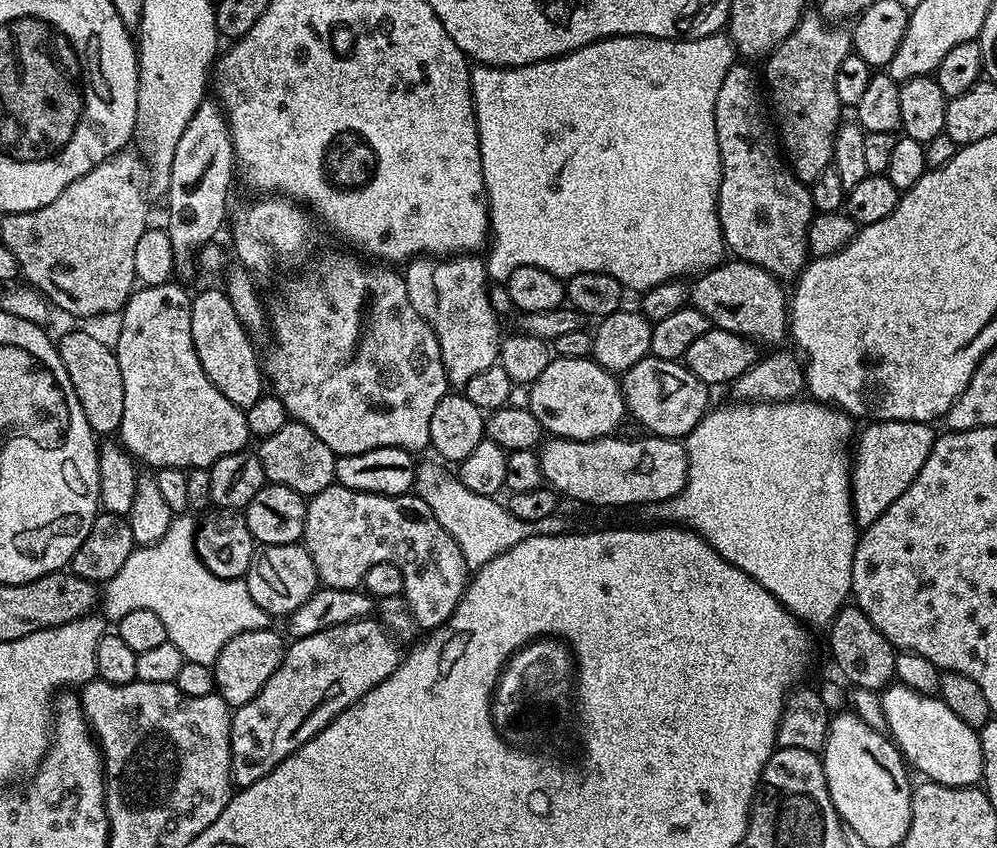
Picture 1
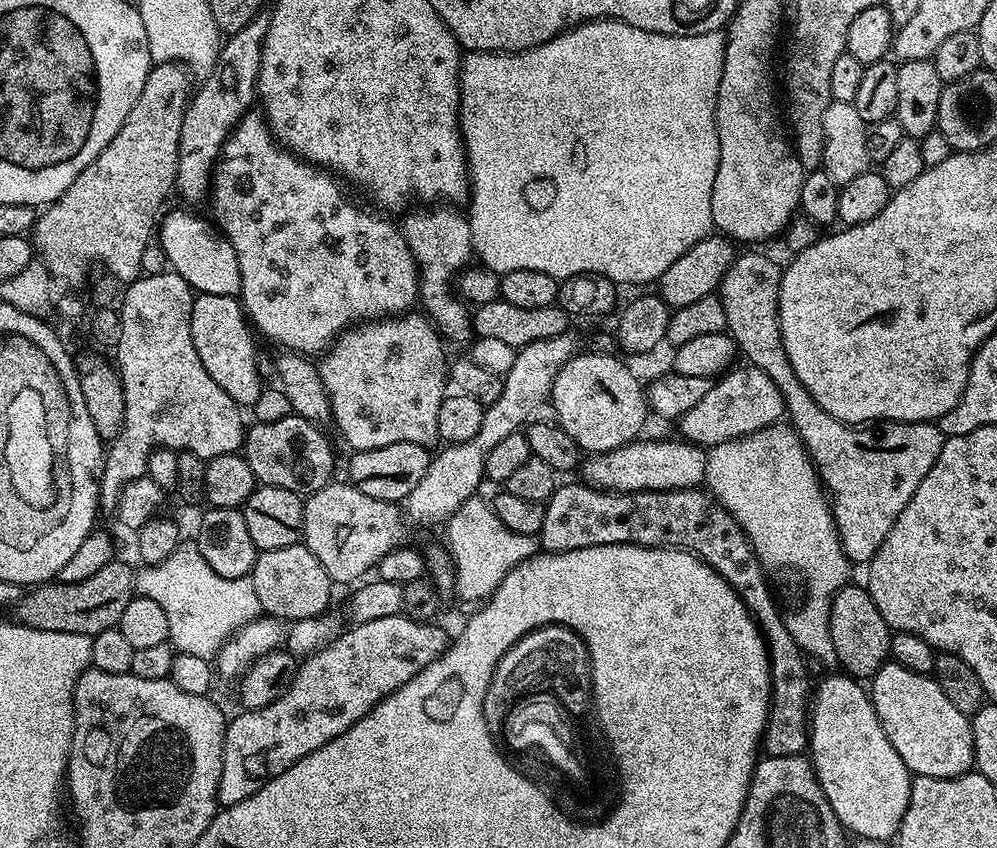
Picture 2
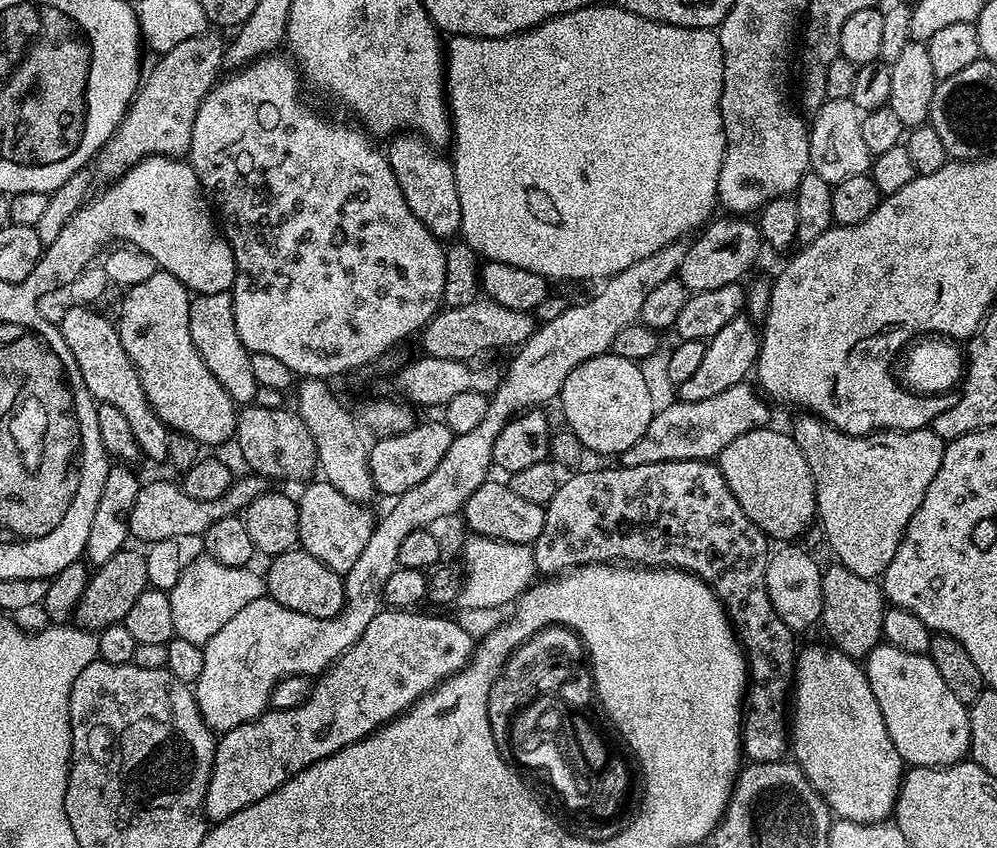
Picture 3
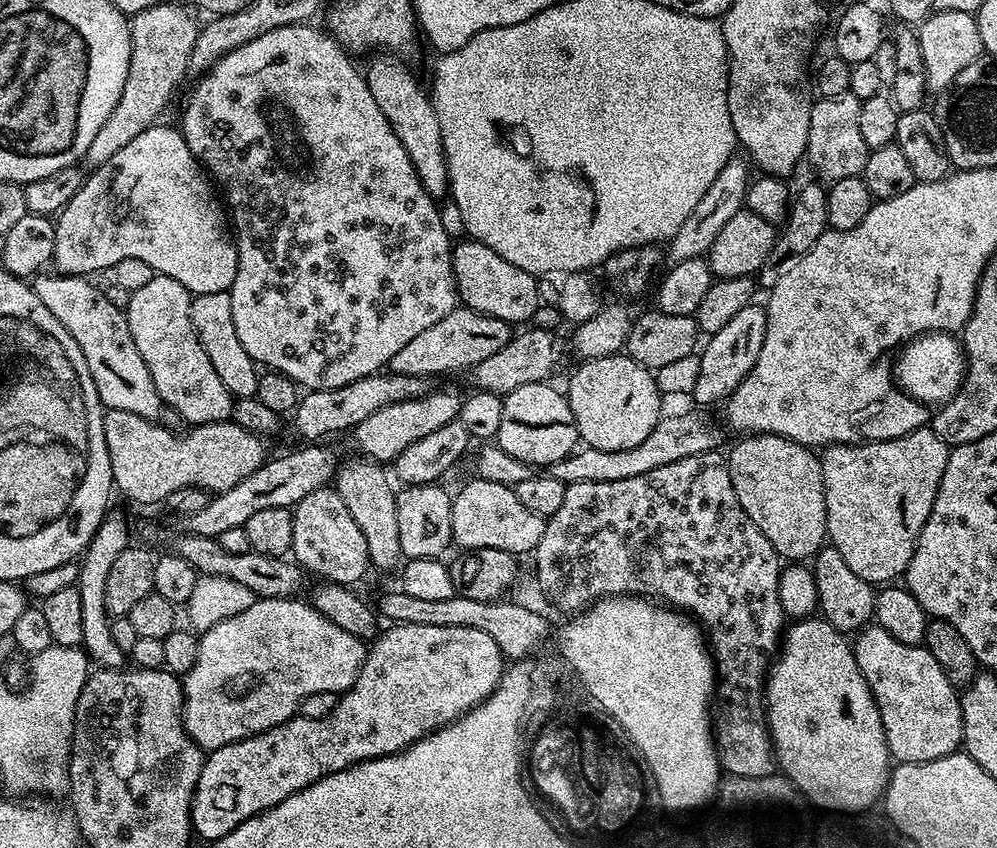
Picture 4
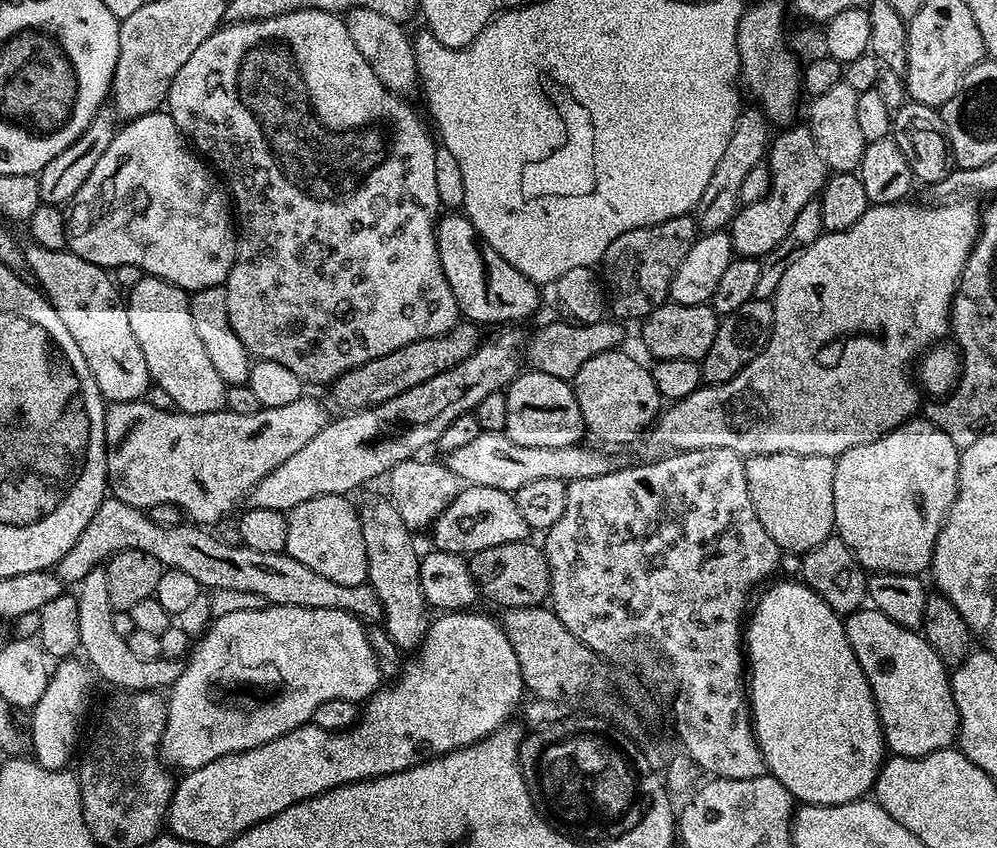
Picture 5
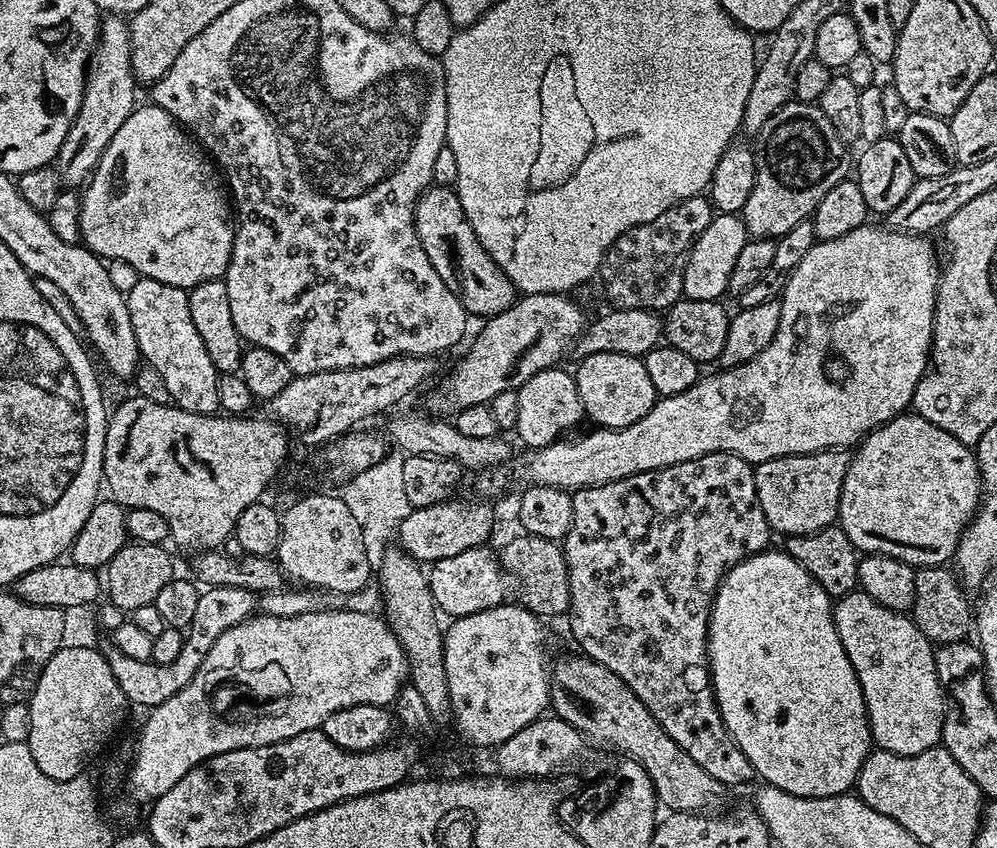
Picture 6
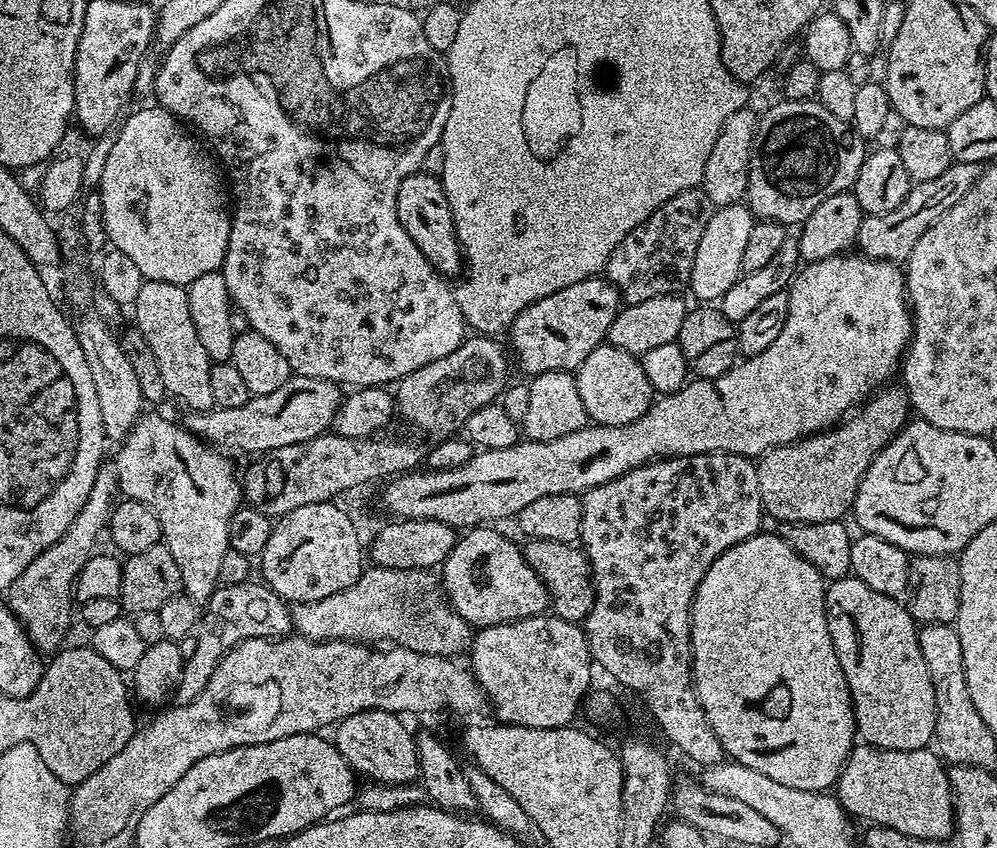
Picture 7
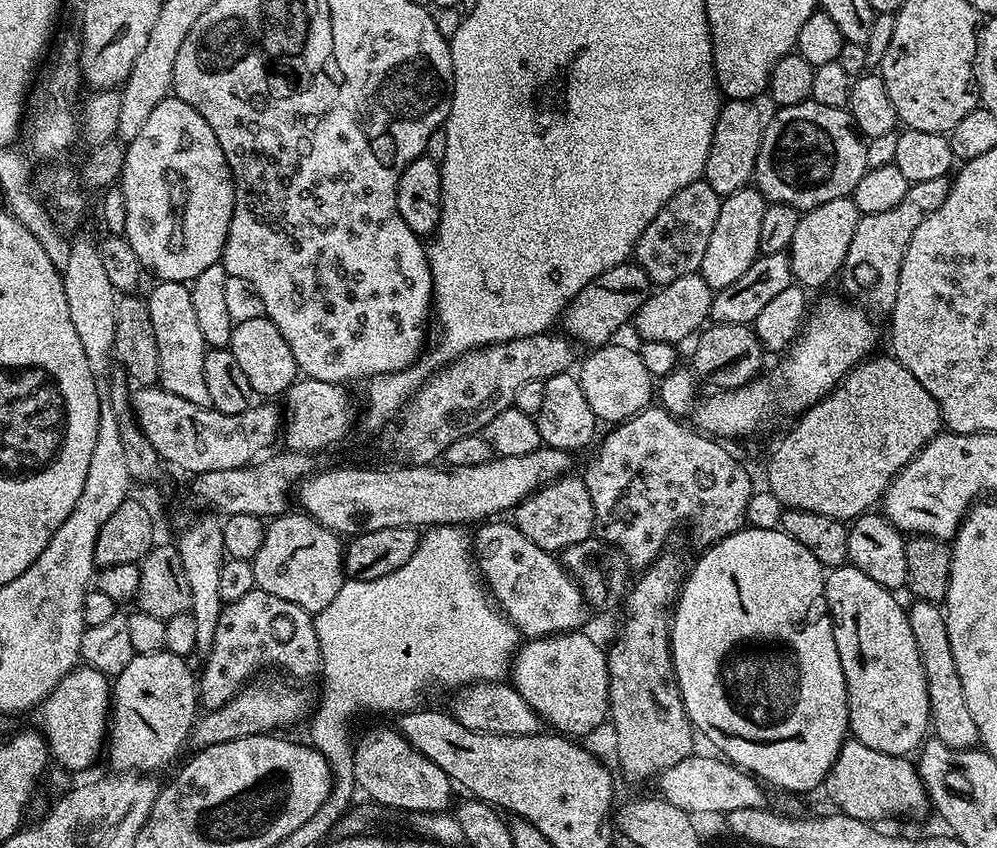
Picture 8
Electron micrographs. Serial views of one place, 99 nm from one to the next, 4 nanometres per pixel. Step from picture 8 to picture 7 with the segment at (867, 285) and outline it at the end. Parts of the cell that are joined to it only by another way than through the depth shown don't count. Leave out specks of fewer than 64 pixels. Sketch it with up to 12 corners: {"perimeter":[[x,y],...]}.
{"perimeter":[[954,162],[913,183],[856,239],[875,260],[907,261],[918,238],[966,198],[981,165]]}

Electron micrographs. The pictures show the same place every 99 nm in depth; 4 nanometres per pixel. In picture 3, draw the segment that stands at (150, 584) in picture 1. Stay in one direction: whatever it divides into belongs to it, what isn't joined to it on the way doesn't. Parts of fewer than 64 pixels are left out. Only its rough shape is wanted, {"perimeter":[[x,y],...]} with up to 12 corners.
{"perimeter":[[189,559],[168,593],[176,636],[203,646],[265,599],[265,577]]}

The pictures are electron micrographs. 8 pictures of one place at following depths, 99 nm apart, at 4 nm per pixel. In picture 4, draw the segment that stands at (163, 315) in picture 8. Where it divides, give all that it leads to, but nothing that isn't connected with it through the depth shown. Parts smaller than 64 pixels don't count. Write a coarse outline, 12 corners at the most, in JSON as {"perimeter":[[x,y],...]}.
{"perimeter":[[153,274],[127,297],[130,338],[184,422],[234,397],[190,322],[193,293]]}

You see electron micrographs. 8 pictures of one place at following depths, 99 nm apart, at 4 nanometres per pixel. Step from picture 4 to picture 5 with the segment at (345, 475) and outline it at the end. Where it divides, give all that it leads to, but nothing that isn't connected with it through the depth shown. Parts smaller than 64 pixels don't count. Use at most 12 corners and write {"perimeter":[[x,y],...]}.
{"perimeter":[[391,499],[359,509],[367,583],[400,650],[428,633],[413,529]]}

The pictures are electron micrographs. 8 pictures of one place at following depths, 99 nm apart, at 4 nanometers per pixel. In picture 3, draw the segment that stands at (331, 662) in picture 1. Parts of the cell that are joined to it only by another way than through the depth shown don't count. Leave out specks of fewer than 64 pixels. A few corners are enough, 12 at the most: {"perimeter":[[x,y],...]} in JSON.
{"perimeter":[[380,611],[302,706],[216,742],[215,822],[358,742],[474,651],[456,620]]}

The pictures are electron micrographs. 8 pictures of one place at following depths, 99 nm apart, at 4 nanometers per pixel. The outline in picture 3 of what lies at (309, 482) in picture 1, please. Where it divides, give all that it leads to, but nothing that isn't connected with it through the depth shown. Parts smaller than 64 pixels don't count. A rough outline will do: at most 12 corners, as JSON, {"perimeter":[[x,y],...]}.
{"perimeter":[[287,407],[236,414],[234,444],[255,475],[308,482],[314,438]]}

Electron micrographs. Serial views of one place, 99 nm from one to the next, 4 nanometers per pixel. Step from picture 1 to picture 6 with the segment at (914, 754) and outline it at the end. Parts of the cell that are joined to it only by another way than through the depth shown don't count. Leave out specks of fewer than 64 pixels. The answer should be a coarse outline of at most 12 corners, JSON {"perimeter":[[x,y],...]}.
{"perimeter":[[859,590],[832,609],[873,745],[937,747],[946,697],[911,615]]}

